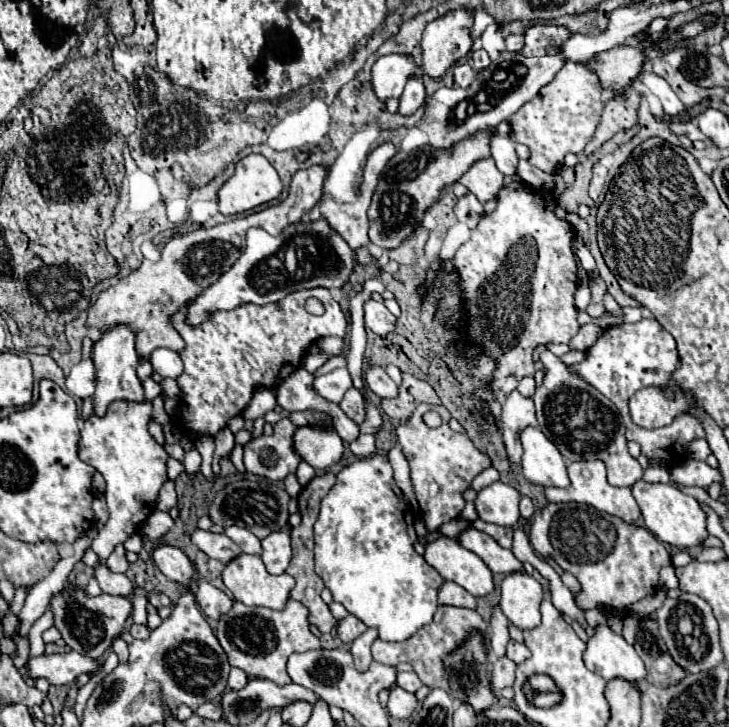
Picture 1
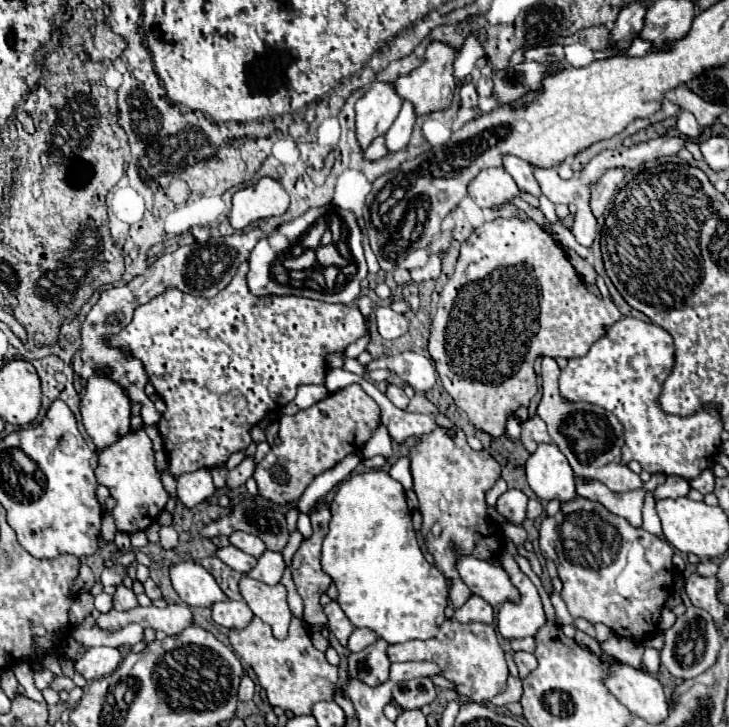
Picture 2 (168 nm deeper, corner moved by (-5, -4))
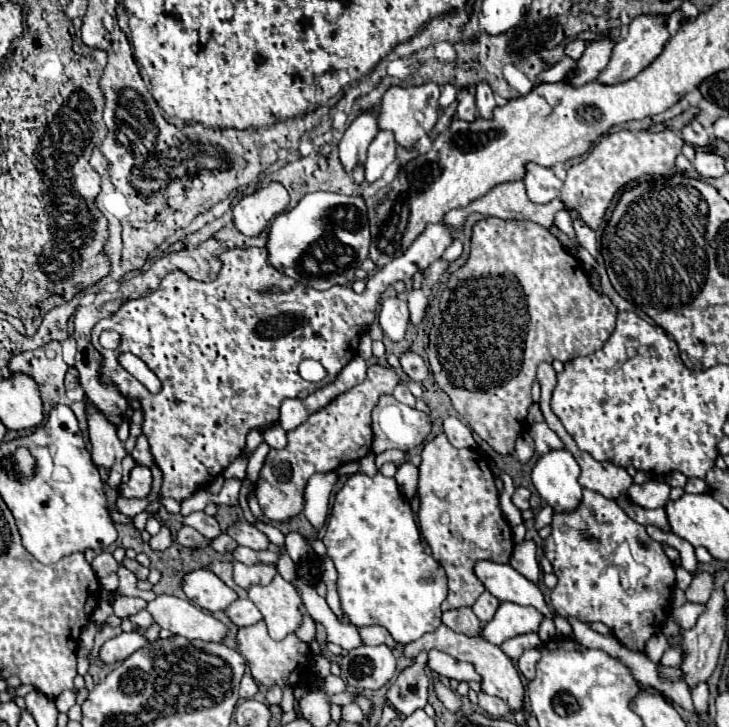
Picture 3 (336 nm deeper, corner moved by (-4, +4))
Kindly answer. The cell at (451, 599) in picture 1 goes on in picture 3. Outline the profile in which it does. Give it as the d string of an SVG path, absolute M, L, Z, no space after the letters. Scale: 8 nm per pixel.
M484 591L484 593L478 597L478 601L472 605L472 611L474 611L474 615L476 615L482 623L488 623L488 621L494 617L498 605L500 605L500 601L498 601L494 595L490 595L488 591Z

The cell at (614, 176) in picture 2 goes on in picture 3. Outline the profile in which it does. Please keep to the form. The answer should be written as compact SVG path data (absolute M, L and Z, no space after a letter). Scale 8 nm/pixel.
M670 129L658 133L650 133L650 131L610 133L594 145L594 149L584 161L568 169L560 199L568 209L576 209L586 225L598 229L604 211L608 209L618 189L622 189L628 181L660 179L670 175L674 167L674 159L680 153L682 145L684 145L682 137L678 137Z

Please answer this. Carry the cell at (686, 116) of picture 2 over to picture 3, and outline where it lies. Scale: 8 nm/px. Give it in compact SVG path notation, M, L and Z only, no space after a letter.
M692 121L686 127L682 127L682 137L684 137L686 143L690 143L694 147L704 147L704 145L710 143L708 133L704 131L704 127L698 121Z

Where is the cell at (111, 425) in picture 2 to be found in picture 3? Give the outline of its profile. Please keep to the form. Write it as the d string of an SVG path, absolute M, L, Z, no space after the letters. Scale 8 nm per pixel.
M86 401L86 423L88 423L90 443L92 443L94 463L98 467L110 469L116 461L122 461L126 449L116 435L116 425L110 423L110 419L90 401Z

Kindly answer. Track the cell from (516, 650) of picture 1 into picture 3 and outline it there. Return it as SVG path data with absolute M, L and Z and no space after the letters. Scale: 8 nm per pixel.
M528 649L528 651L524 651L522 657L518 659L518 669L522 671L522 675L524 675L528 681L534 679L534 667L536 667L538 659L540 659L540 651L538 651L538 649Z

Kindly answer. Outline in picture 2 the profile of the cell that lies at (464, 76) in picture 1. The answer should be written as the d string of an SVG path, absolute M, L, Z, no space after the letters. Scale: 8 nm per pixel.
M465 81L461 85L459 95L461 95L461 107L467 107L467 109L475 109L477 107L477 91L475 91L475 87L471 83Z

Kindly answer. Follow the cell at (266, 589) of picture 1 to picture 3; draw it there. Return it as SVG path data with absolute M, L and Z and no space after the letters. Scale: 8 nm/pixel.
M276 575L270 585L252 585L248 589L248 597L260 609L268 625L268 633L276 641L296 631L302 621L302 613L298 611L300 597L280 575Z

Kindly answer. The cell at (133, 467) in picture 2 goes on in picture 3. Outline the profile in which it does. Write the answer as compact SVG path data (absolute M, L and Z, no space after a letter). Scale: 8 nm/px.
M136 465L130 471L128 483L120 487L120 495L126 499L144 499L152 491L152 473L144 465Z

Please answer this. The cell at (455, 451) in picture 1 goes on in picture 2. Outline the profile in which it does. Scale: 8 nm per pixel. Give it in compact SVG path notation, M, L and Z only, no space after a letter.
M437 415L435 419L437 423L443 423L443 427L453 427L457 435L447 437L443 429L437 429L411 449L409 459L413 471L413 491L419 497L419 511L423 515L421 535L427 543L427 551L435 557L435 567L451 581L449 601L457 611L473 595L457 573L457 559L463 555L493 559L499 557L505 547L505 535L491 523L485 501L485 493L499 479L501 467L487 451L471 449L465 441L465 433L447 417Z

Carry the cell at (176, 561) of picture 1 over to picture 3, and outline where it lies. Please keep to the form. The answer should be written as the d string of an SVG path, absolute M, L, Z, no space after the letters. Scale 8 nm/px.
M194 569L186 573L182 579L182 589L192 603L200 605L210 613L224 611L238 597L210 569Z

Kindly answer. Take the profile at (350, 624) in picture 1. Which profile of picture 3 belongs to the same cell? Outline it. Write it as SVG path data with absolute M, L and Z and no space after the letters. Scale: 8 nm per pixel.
M368 625L368 627L360 627L360 639L366 645L378 645L378 643L386 643L390 649L396 647L394 639L390 639L390 633L384 627L378 625Z

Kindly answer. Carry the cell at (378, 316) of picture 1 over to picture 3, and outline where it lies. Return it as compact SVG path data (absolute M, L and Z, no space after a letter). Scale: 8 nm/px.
M390 297L382 301L380 315L378 315L380 327L392 341L402 341L410 323L408 303L400 297Z

